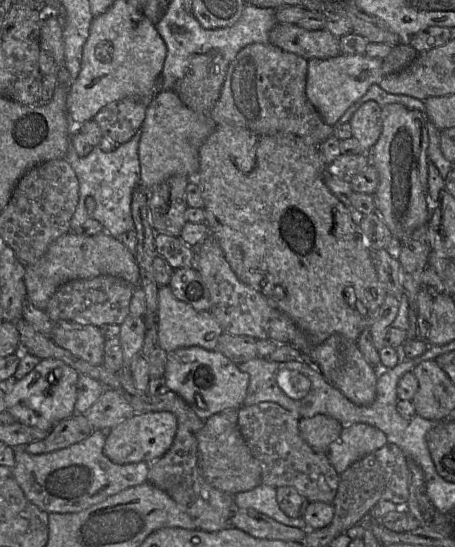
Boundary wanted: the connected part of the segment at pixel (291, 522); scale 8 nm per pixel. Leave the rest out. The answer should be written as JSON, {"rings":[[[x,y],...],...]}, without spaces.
{"rings":[[[261,484],[252,490],[239,492],[233,497],[238,508],[254,509],[286,526],[309,529],[303,518],[291,518],[280,509],[275,487]]]}

